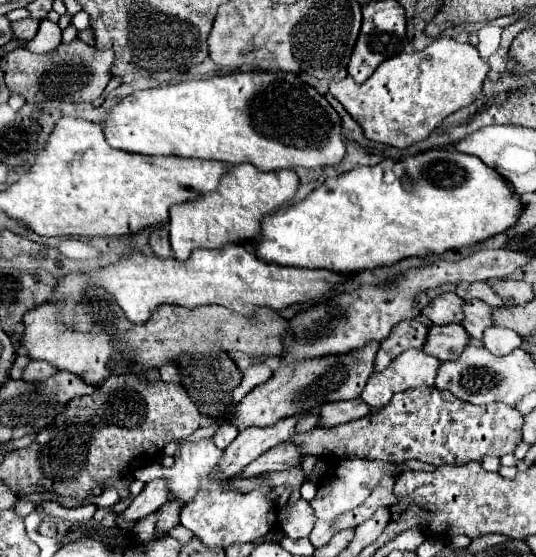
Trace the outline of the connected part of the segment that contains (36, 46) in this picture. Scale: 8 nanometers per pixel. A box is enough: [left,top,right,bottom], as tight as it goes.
[28,18,62,54]

